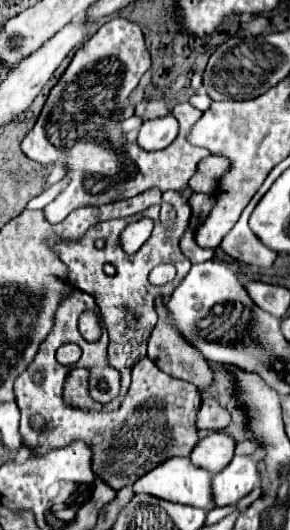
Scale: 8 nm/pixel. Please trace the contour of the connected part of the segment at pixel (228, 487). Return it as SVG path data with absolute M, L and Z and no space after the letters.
M236 455L226 469L214 475L212 493L216 497L218 507L238 503L260 483L258 463L260 461L252 455Z

